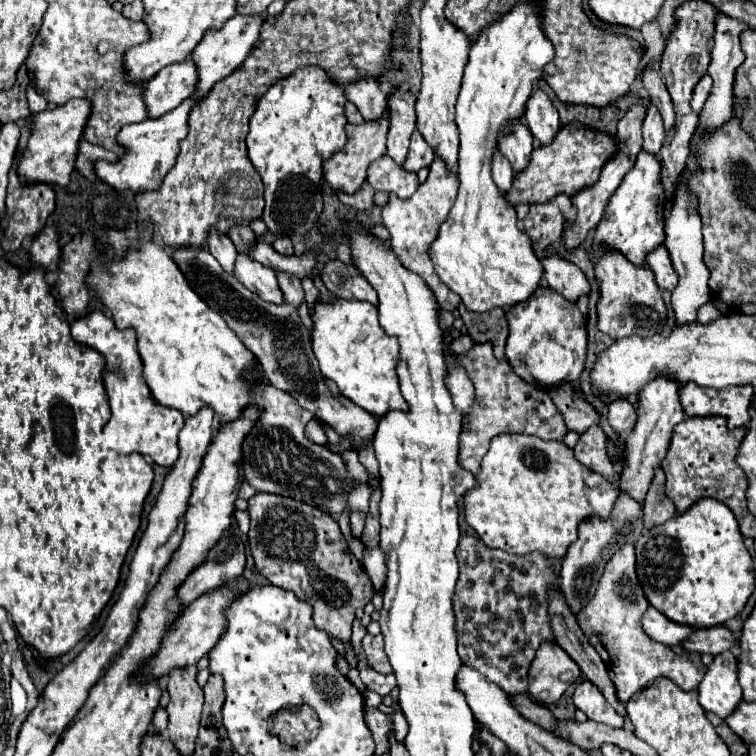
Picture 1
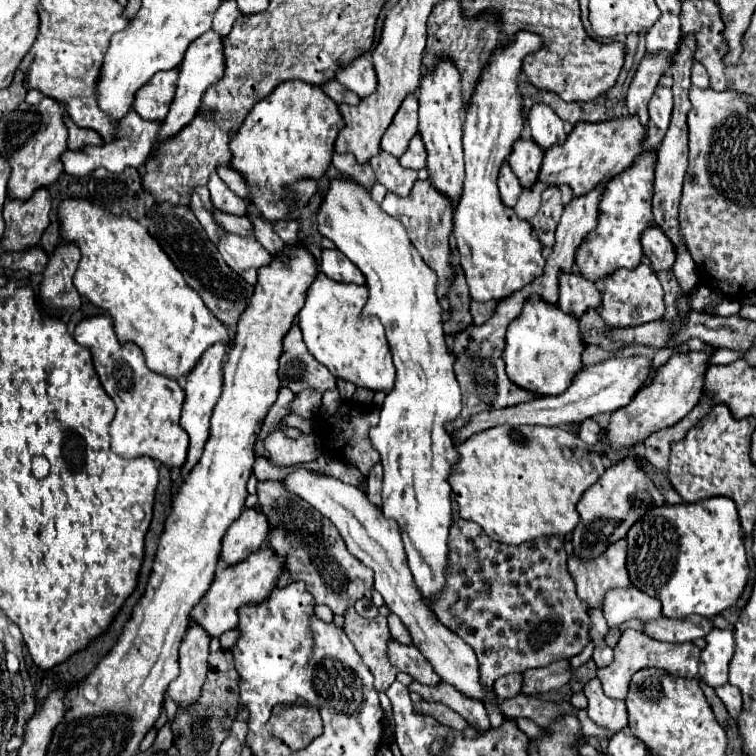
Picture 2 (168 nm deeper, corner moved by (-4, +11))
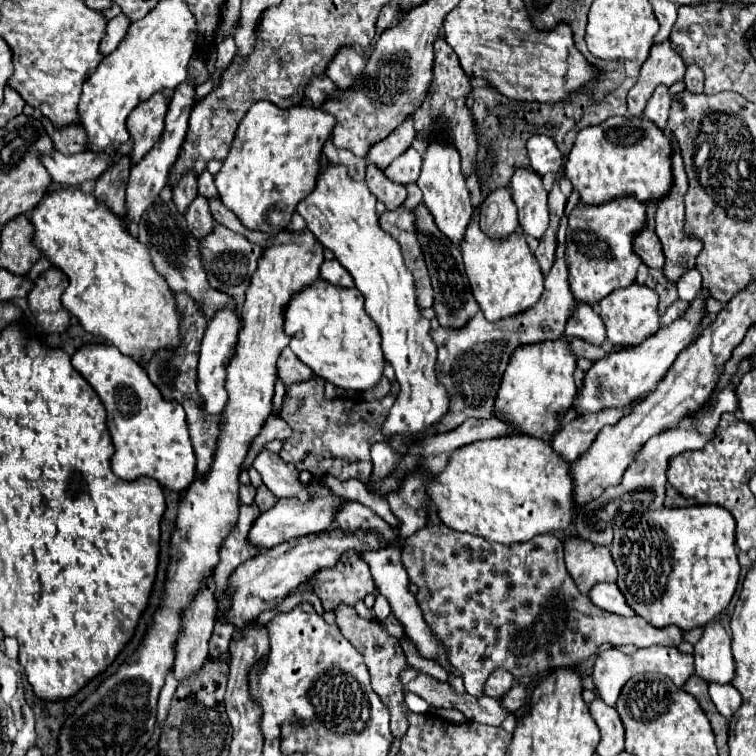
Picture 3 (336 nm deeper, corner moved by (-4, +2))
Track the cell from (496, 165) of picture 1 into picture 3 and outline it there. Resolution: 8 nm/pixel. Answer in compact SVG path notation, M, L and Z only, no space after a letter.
M497 188L485 198L479 212L479 226L491 238L505 238L517 230L517 206L509 188Z

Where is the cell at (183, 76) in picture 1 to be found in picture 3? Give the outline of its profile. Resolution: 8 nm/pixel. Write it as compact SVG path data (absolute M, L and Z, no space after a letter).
M157 92L153 94L153 98L149 98L149 102L141 102L141 106L137 106L133 114L129 114L127 124L129 134L133 138L133 158L131 158L133 164L139 162L153 148L157 138L161 138L167 106L169 106L167 94Z

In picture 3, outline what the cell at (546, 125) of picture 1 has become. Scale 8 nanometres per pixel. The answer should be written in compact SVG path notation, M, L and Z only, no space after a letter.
M531 136L527 140L527 152L531 168L541 176L547 172L557 172L563 164L563 154L551 136Z

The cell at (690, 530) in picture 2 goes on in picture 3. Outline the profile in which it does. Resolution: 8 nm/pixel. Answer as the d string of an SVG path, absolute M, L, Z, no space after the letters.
M721 506L663 508L633 514L625 520L625 526L617 530L611 550L619 570L617 586L625 594L629 606L633 606L641 618L657 628L675 624L681 630L693 630L709 624L729 606L739 584L741 566L735 546L735 522L733 516Z

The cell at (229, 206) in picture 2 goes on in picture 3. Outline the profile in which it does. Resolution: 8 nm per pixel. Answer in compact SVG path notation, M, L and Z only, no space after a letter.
M205 172L205 174L199 176L199 194L205 196L205 198L219 198L219 192L215 188L213 176L209 172Z

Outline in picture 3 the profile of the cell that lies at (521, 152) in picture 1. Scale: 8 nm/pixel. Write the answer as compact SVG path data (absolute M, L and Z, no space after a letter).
M517 168L511 178L511 194L519 208L519 224L523 232L541 238L549 224L547 192L541 184L541 176L531 168Z

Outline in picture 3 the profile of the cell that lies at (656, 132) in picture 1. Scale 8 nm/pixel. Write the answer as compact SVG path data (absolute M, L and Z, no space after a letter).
M659 86L653 96L649 98L645 106L645 118L649 118L653 124L657 124L661 130L667 128L667 118L671 110L671 96L667 92L667 86Z

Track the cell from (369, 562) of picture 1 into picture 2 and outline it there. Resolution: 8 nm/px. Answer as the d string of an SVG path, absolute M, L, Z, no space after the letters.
M295 469L289 471L281 479L281 483L289 493L299 495L319 513L323 513L345 539L349 553L375 571L375 589L383 595L385 605L403 621L403 625L413 637L415 647L431 663L433 671L445 683L457 687L469 697L483 701L487 689L479 685L479 665L475 661L473 649L461 637L457 637L453 631L441 625L437 617L433 617L433 613L429 613L429 609L421 605L421 593L413 589L413 577L409 573L409 565L405 565L405 549L401 545L397 523L393 519L387 519L381 513L381 509L365 497L361 489L347 485L335 477L323 477L307 469Z

